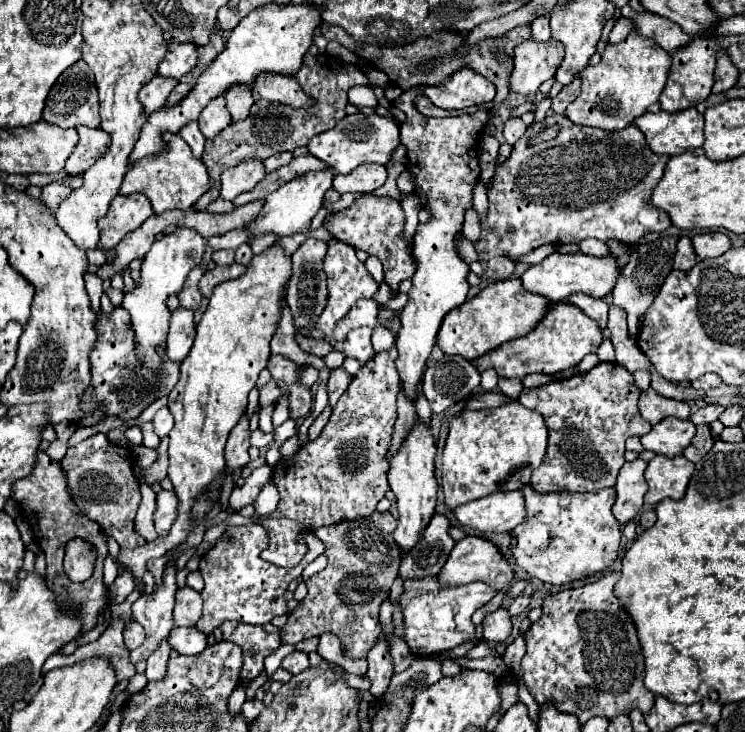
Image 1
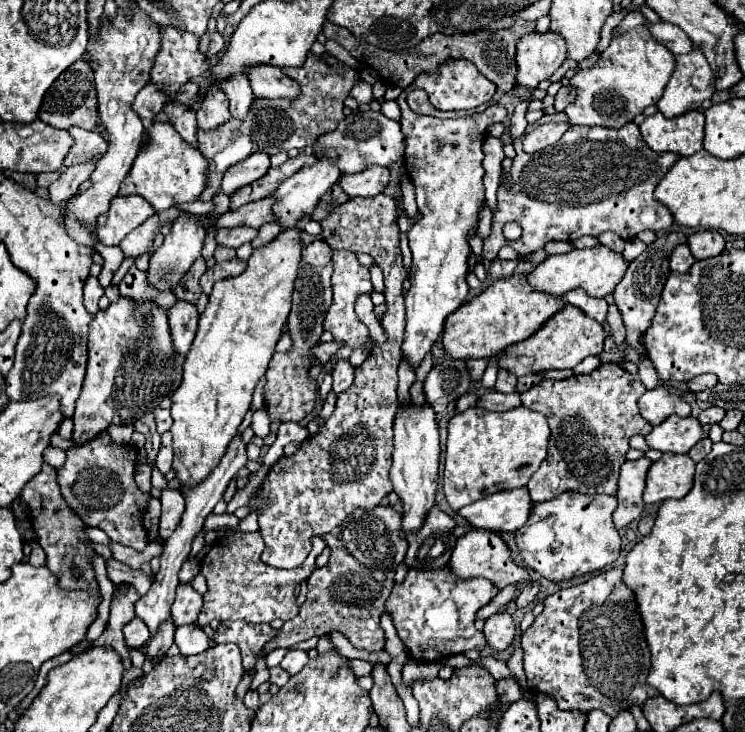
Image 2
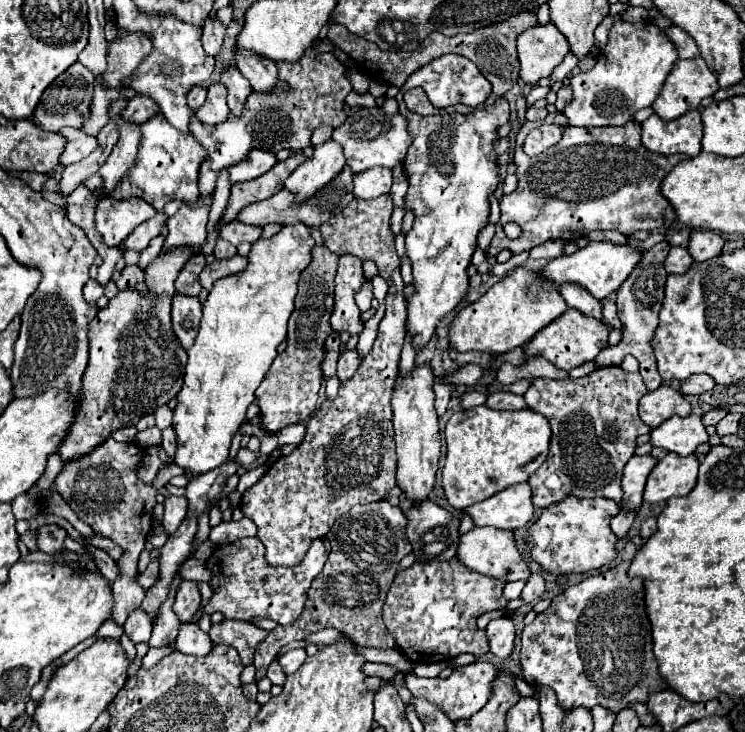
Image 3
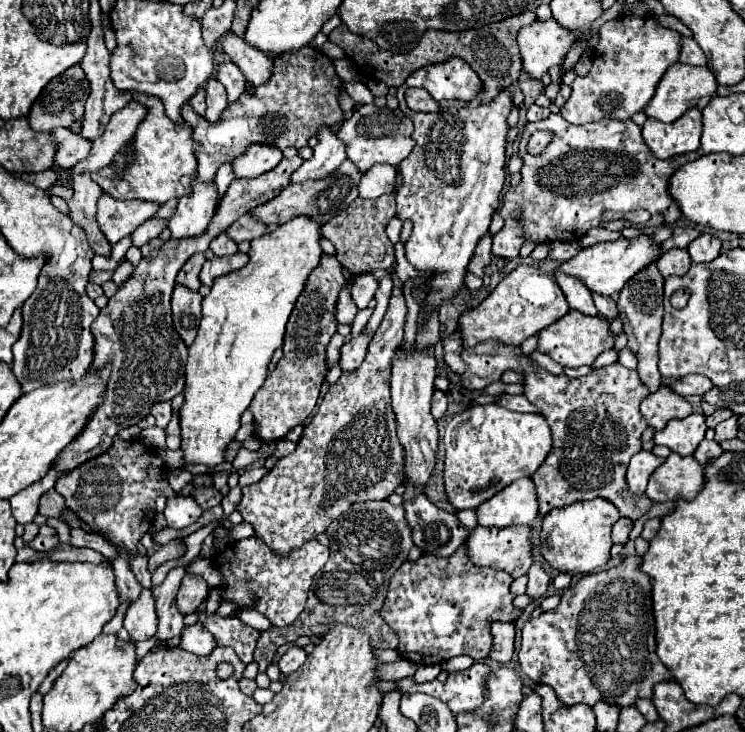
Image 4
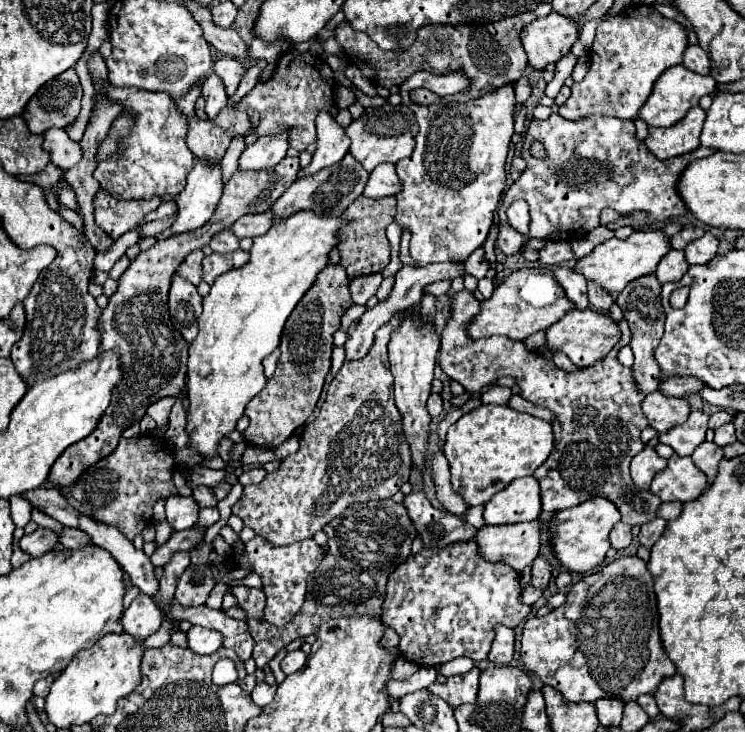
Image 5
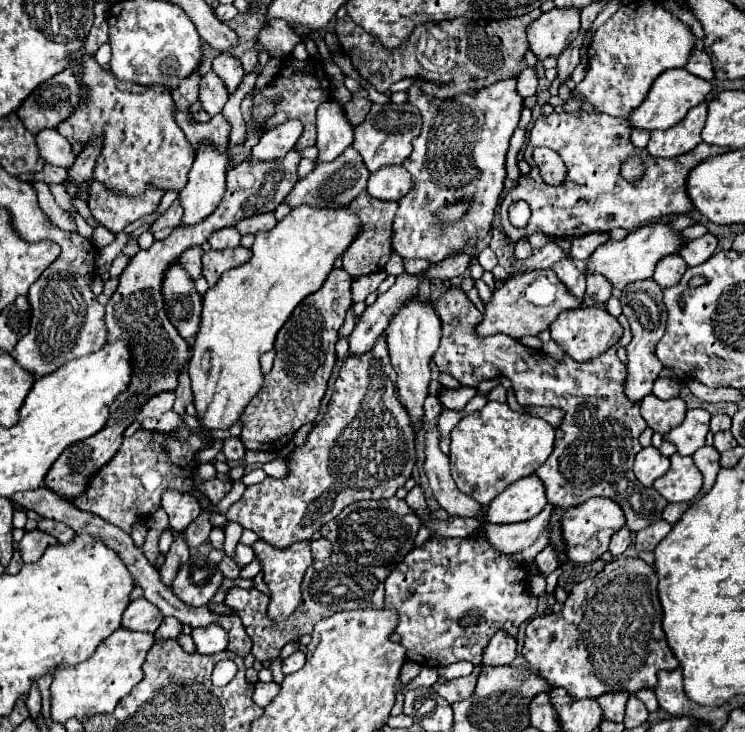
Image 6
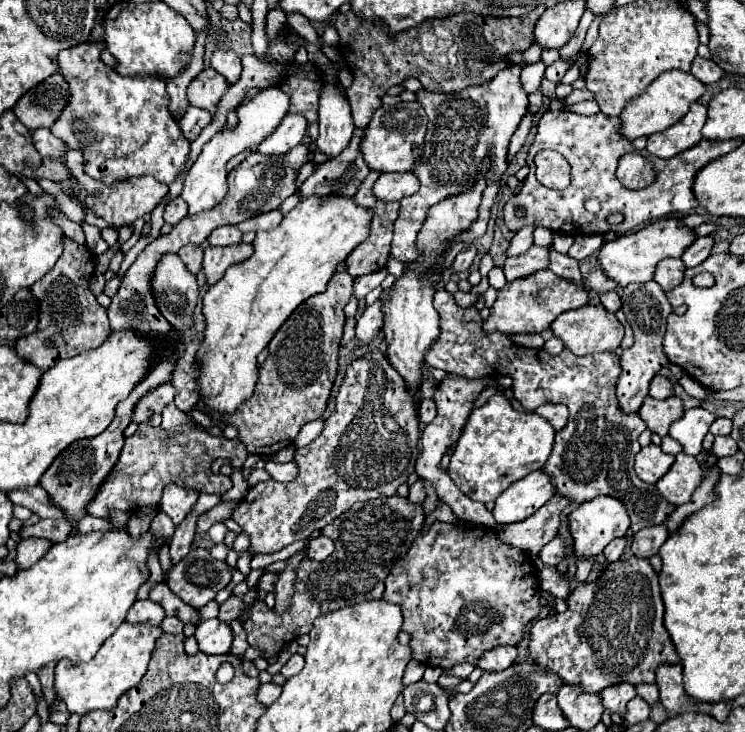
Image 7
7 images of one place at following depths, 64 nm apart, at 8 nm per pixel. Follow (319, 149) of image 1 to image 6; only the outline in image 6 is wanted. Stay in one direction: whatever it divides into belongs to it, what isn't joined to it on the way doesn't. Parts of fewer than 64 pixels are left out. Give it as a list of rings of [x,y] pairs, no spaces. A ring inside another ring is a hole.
[[[374,104],[366,120],[360,126],[354,126],[354,144],[352,148],[362,156],[366,168],[376,172],[384,164],[402,164],[404,158],[412,152],[412,138],[420,134],[422,120],[420,112],[412,104]]]

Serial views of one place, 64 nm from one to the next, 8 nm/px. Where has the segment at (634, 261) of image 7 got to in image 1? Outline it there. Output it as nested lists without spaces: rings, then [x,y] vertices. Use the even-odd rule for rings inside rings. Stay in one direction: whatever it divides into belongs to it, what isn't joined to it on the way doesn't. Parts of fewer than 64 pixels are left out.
[[[554,252],[548,258],[544,258],[540,264],[530,266],[522,274],[520,280],[522,280],[524,290],[528,290],[532,294],[540,294],[540,296],[544,296],[544,298],[548,298],[548,300],[552,300],[556,304],[556,302],[568,300],[568,296],[578,294],[578,292],[584,292],[584,294],[588,294],[592,298],[604,298],[608,292],[612,292],[618,274],[620,272],[618,272],[618,266],[616,266],[614,258],[598,260],[598,258],[586,256],[582,252],[578,252],[578,254]]]

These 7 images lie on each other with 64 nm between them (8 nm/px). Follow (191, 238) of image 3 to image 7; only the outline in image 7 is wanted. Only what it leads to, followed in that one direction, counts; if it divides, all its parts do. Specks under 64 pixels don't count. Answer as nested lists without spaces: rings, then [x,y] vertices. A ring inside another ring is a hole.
[[[276,86],[262,90],[258,96],[254,96],[254,100],[238,106],[238,120],[240,120],[238,126],[234,130],[222,130],[210,142],[206,142],[200,156],[196,158],[196,162],[192,164],[192,168],[184,178],[184,190],[180,196],[188,204],[188,216],[196,216],[204,210],[214,208],[226,196],[226,162],[238,152],[258,146],[260,140],[264,140],[264,136],[274,132],[274,128],[286,116],[286,108],[288,108],[288,94],[284,94]]]

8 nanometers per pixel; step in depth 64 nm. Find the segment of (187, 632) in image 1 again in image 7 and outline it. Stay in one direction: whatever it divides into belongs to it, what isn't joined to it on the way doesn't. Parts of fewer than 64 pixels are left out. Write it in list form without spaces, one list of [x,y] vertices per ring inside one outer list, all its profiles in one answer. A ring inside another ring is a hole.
[[[212,618],[204,620],[198,628],[194,638],[198,640],[200,652],[204,654],[226,654],[232,644],[232,630],[226,622]]]

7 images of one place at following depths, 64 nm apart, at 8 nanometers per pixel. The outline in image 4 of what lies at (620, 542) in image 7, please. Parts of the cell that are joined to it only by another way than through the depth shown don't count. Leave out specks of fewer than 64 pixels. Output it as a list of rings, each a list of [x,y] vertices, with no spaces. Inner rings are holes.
[[[620,518],[614,526],[612,526],[612,540],[614,542],[628,542],[628,534],[632,530],[632,520],[630,518]]]

